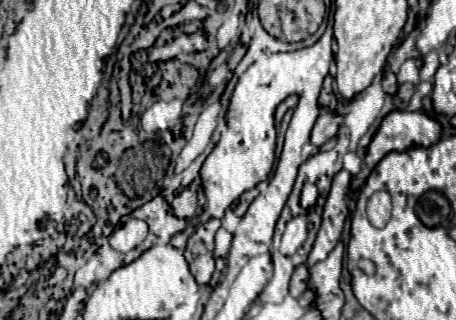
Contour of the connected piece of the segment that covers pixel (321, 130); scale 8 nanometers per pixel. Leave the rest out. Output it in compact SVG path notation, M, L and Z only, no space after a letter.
M325 111L317 123L315 123L315 129L311 133L311 143L321 149L331 137L335 137L337 129L341 125L341 115L339 113L331 113L331 111Z

